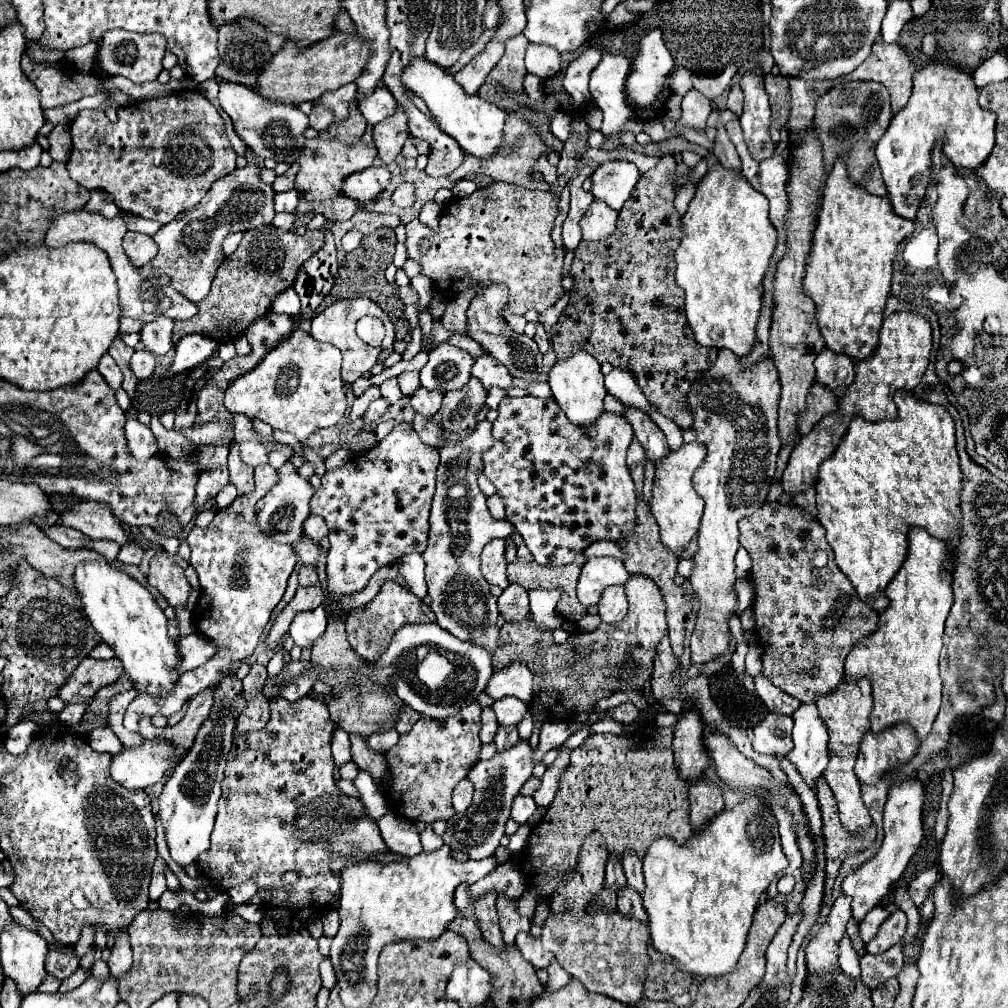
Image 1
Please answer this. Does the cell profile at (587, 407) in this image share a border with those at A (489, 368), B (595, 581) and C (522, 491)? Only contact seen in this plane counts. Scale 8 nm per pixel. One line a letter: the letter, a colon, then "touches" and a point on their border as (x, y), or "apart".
A: apart
B: apart
C: touches (568, 419)

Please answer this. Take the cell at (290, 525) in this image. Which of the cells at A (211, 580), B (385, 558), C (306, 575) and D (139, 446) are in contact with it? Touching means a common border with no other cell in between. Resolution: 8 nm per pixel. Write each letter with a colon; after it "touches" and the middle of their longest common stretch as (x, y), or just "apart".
A: touches (256, 516)
B: touches (309, 502)
C: apart
D: apart

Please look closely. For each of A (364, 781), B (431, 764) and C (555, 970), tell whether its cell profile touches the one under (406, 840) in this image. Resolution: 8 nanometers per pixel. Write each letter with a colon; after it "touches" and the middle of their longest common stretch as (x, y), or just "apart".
A: touches (381, 816)
B: touches (402, 815)
C: apart

